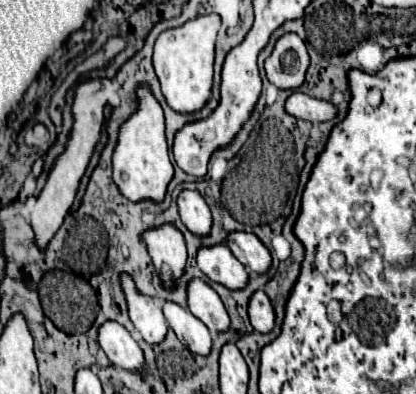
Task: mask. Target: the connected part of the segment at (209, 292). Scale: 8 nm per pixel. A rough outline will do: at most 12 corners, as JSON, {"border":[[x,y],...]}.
{"border":[[201,279],[187,283],[187,307],[209,331],[229,329],[219,295]]}

